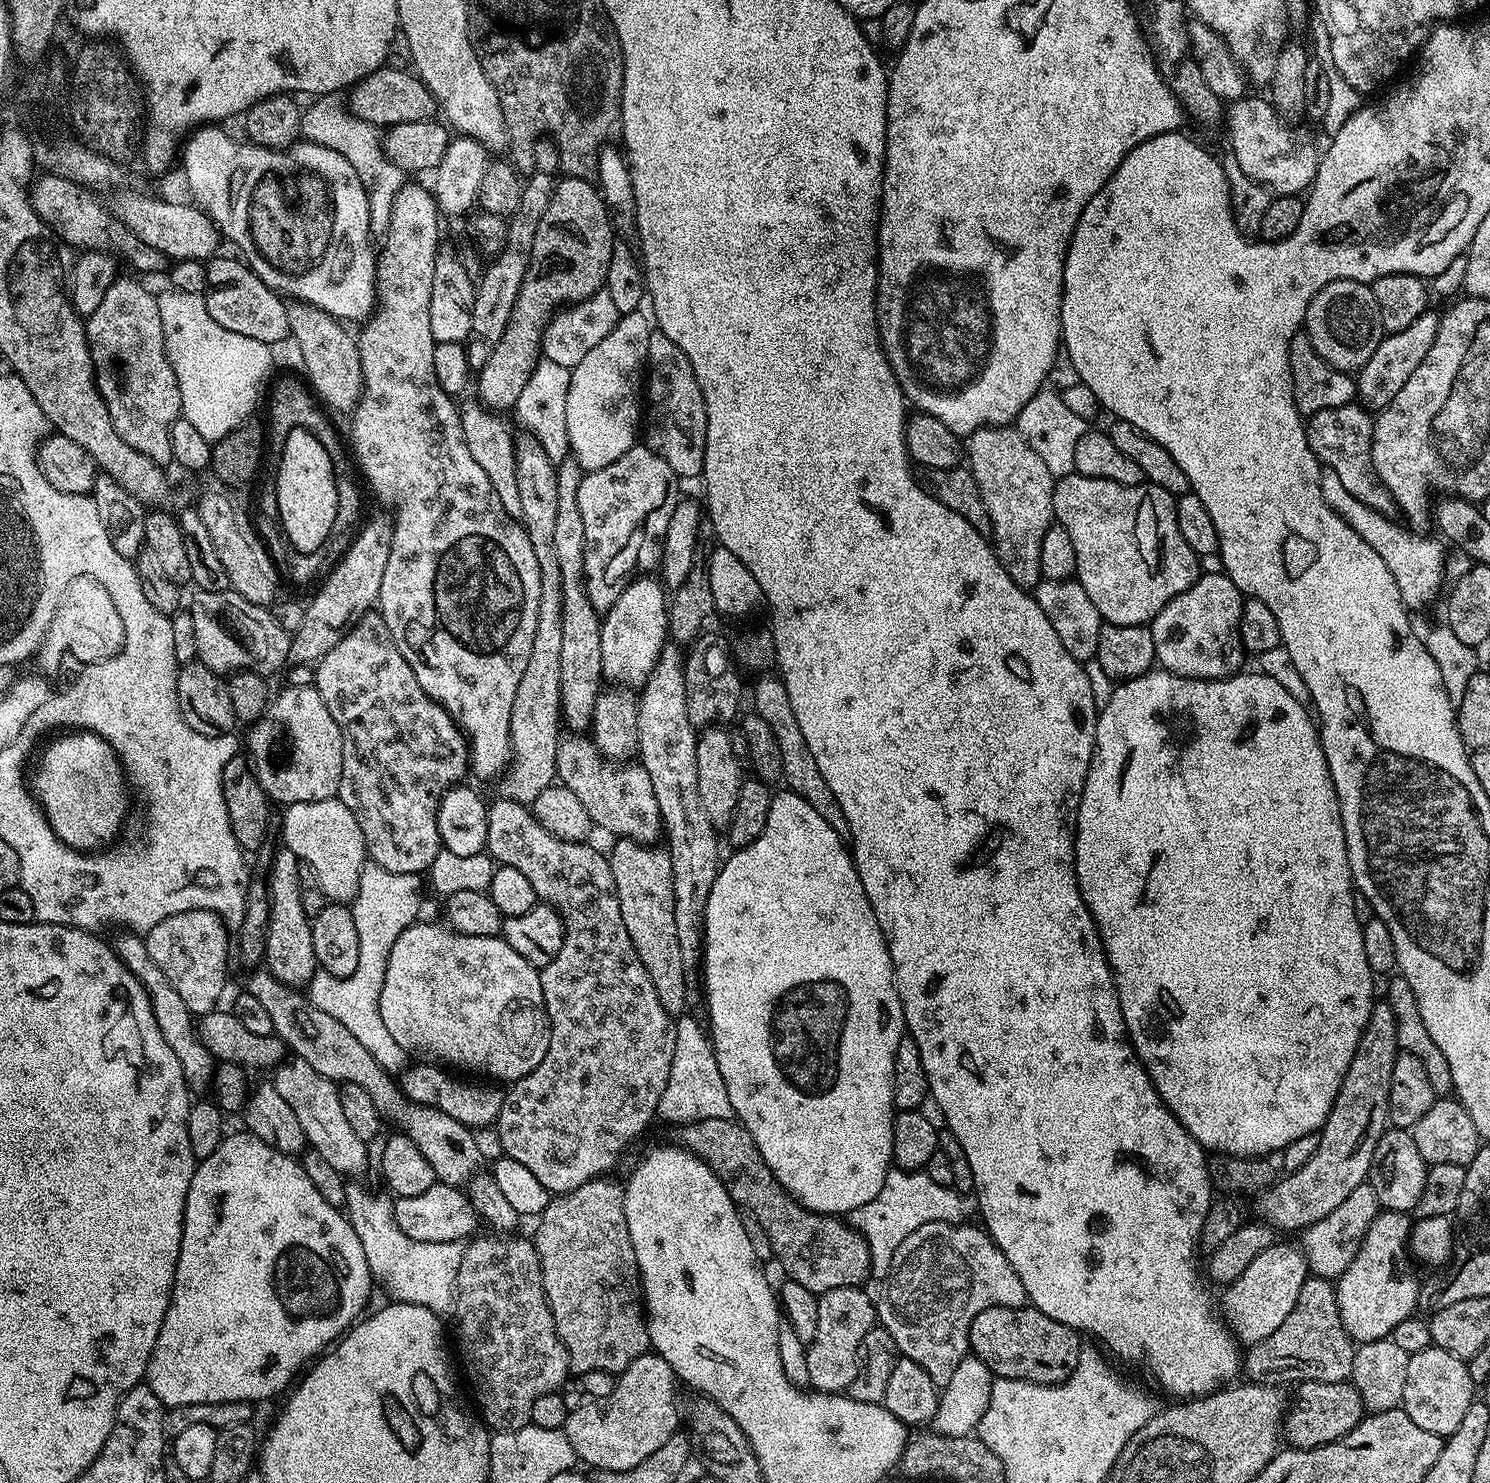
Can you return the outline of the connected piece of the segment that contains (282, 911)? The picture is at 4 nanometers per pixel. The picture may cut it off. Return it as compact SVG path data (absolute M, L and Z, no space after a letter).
M281 847L266 872L270 906L263 959L268 962L267 971L271 972L274 978L278 978L278 982L293 986L307 985L318 971L312 921L306 910L302 910L302 886L298 886L298 866L301 862L291 850Z

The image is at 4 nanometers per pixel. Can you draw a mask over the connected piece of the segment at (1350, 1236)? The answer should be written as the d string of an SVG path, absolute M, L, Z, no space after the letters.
M1365 1182L1356 1187L1354 1194L1350 1194L1350 1198L1346 1198L1346 1202L1342 1202L1342 1206L1338 1206L1338 1210L1330 1210L1330 1214L1326 1214L1326 1218L1303 1229L1302 1251L1305 1258L1308 1259L1309 1273L1330 1281L1335 1281L1340 1277L1346 1270L1346 1266L1350 1266L1350 1262L1354 1262L1354 1258L1366 1238L1366 1230L1370 1230L1370 1222L1374 1222L1374 1218L1380 1215L1381 1211L1378 1194L1372 1189L1371 1183Z

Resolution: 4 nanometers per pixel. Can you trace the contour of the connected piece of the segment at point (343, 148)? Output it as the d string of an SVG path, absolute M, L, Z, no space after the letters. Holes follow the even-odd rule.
M329 94L311 101L312 104L308 108L306 106L301 113L301 137L309 143L326 146L342 154L357 171L358 178L362 179L368 196L388 196L388 204L370 204L373 229L387 229L393 208L393 198L406 182L405 171L385 154L381 133L380 136L378 134L379 127L353 114L347 103L345 101L343 103L340 98L339 95ZM376 208L384 208L384 220L376 220Z

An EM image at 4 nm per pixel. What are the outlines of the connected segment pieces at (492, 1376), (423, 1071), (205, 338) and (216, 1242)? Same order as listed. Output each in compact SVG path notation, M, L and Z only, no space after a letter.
M500 1234L487 1235L477 1235L464 1249L462 1266L458 1266L456 1279L454 1317L460 1352L464 1355L464 1368L468 1371L468 1380L480 1403L479 1415L483 1423L493 1433L497 1433L526 1426L532 1419L534 1402L542 1394L563 1389L569 1379L570 1369L568 1352L556 1333L554 1318L550 1314L542 1286L542 1270L535 1243L531 1239L512 1240L516 1238L505 1238Z
M432 1062L416 1063L405 1068L398 1080L401 1093L411 1103L425 1104L431 1108L442 1110L446 1114L450 1114L450 1118L462 1122L473 1130L487 1129L489 1126L495 1125L504 1105L505 1093L503 1091L499 1092L498 1089L491 1088L491 1086L496 1087L491 1083L488 1083L489 1085L467 1084L464 1080L455 1080L451 1076L451 1074L453 1075L451 1071Z
M167 291L160 292L158 299L166 354L178 378L180 411L183 419L190 421L201 432L202 438L215 442L245 424L255 413L252 411L260 400L260 387L267 382L268 371L272 368L273 349L254 338L246 338L246 334L234 334L234 330L226 330L226 326L218 326L218 322L210 318L210 310L206 310L206 302L201 293Z
M239 1131L233 1136L232 1133L225 1135L218 1150L214 1150L214 1154L210 1154L205 1160L199 1161L190 1178L172 1297L152 1356L148 1359L146 1373L148 1387L154 1390L154 1394L158 1394L160 1401L168 1408L198 1402L257 1402L256 1400L268 1400L271 1396L278 1395L292 1379L297 1379L298 1373L309 1361L319 1357L333 1342L339 1341L344 1333L361 1319L365 1311L363 1308L368 1304L368 1295L371 1294L372 1288L374 1289L372 1271L366 1262L362 1242L358 1242L358 1234L354 1234L354 1226L341 1209L330 1206L330 1202L326 1202L326 1198L318 1194L318 1189L314 1187L314 1182L310 1182L303 1163L299 1159L282 1154L277 1148L266 1146L262 1138L252 1135L251 1132Z

